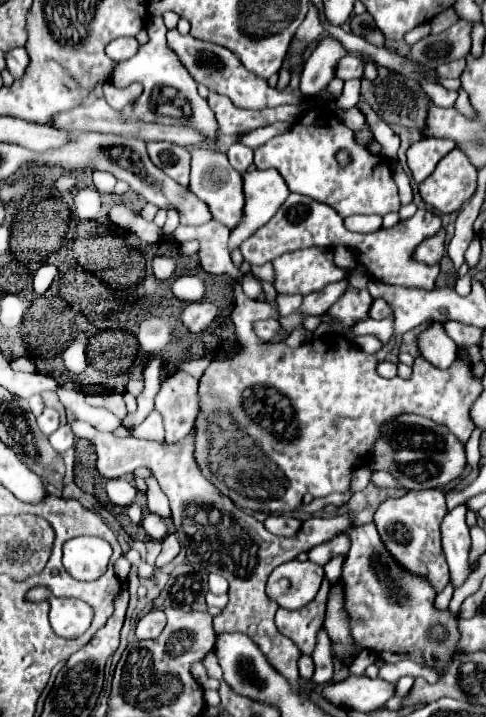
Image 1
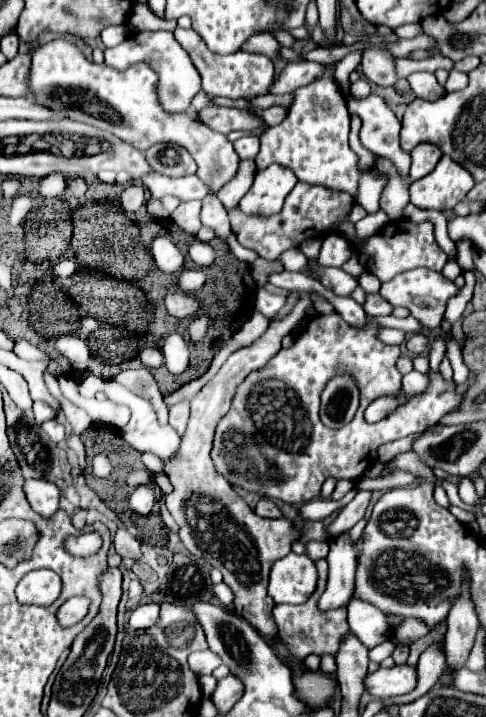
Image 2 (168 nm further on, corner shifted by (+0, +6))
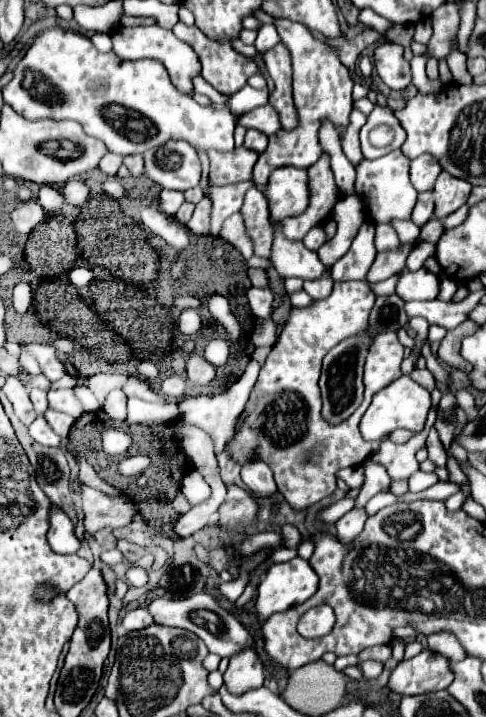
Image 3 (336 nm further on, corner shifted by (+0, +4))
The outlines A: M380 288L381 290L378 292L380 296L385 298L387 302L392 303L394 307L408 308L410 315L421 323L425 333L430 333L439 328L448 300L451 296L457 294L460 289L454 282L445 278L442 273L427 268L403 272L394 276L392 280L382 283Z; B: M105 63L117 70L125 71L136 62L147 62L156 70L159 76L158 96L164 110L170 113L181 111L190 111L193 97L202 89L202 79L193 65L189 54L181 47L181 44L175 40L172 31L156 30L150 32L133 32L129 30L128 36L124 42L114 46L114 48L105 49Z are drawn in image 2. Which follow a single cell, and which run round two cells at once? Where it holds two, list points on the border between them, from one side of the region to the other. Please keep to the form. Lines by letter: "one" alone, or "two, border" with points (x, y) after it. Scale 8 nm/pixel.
A: one
B: one

